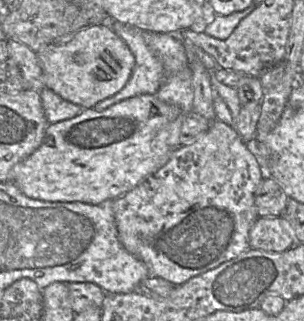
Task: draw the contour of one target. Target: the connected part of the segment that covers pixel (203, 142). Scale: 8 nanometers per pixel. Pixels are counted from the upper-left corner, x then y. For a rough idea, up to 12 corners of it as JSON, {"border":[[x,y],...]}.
{"border":[[236,128],[113,200],[118,238],[180,286],[250,248],[264,179]]}

